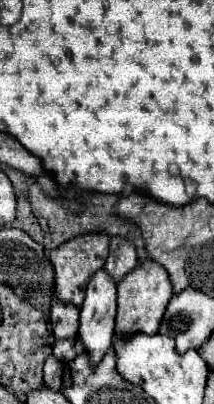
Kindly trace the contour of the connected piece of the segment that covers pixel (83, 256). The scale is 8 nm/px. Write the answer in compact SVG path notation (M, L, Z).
M87 234L69 240L67 244L51 250L51 264L55 268L55 300L57 302L69 302L73 306L81 306L85 298L87 282L91 280L93 272L99 272L105 266L109 254L109 238L105 234Z

